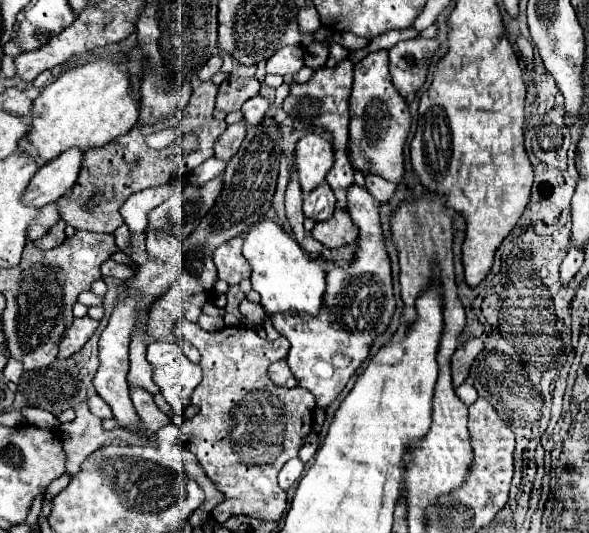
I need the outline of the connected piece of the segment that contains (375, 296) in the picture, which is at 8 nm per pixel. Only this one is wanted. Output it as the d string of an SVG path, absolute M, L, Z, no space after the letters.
M358 185L346 191L346 199L350 203L350 207L346 209L360 229L356 241L356 257L350 267L328 269L324 311L318 317L294 313L274 313L270 317L276 331L290 341L290 353L286 361L298 381L298 387L304 387L314 395L318 409L326 409L346 387L348 379L356 371L352 361L364 361L364 357L368 357L374 337L388 327L396 307L392 295L390 259L384 251L380 229L380 203L368 193L366 187Z

